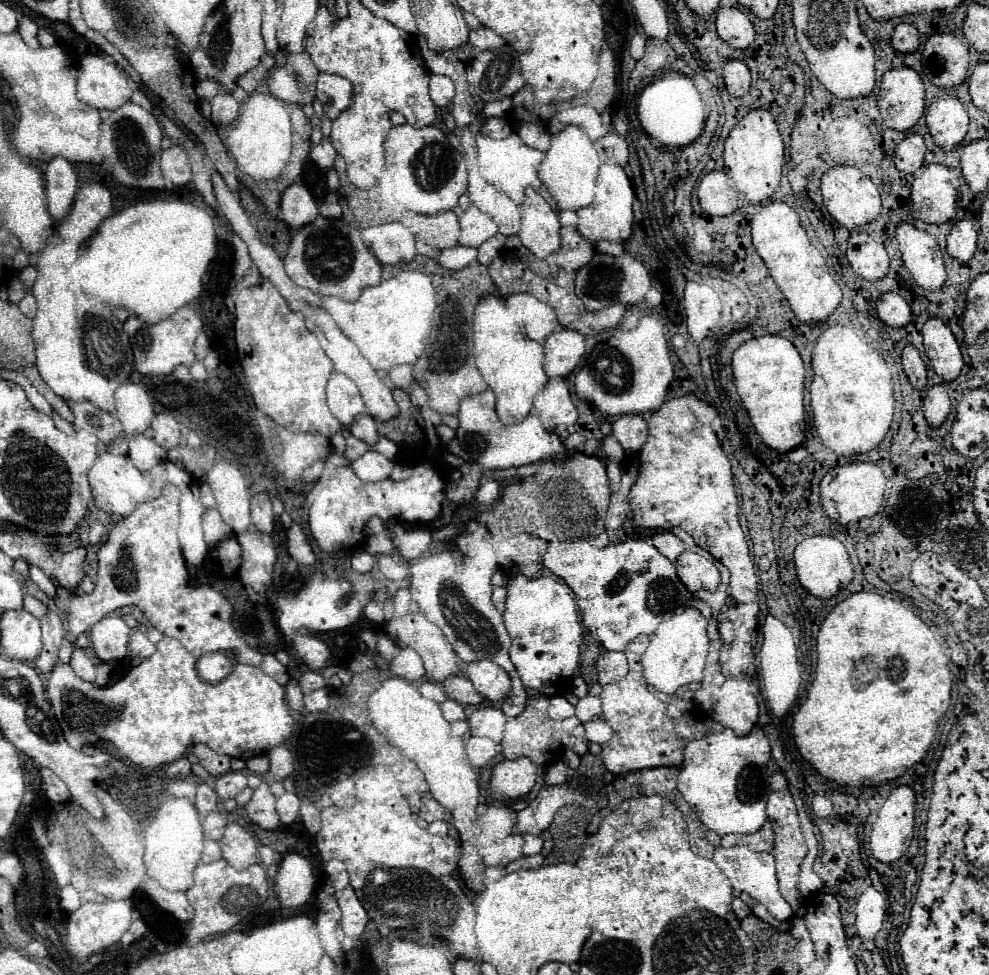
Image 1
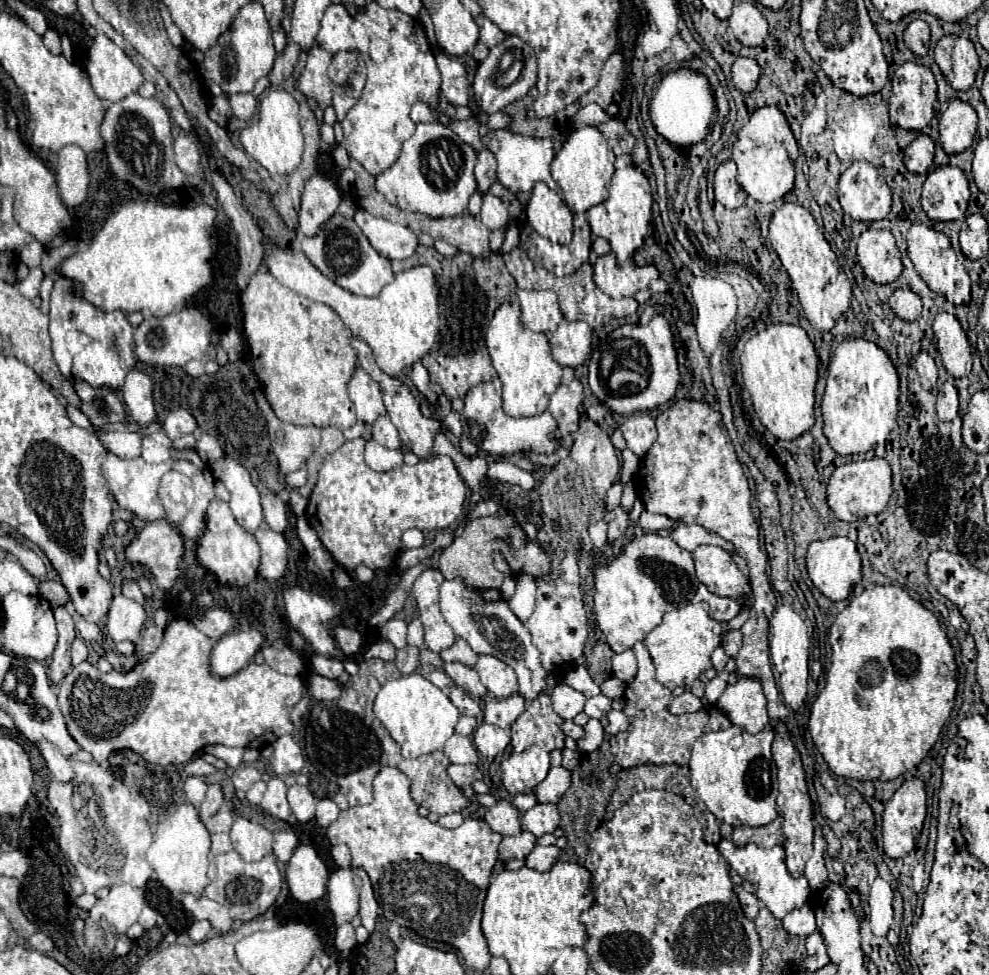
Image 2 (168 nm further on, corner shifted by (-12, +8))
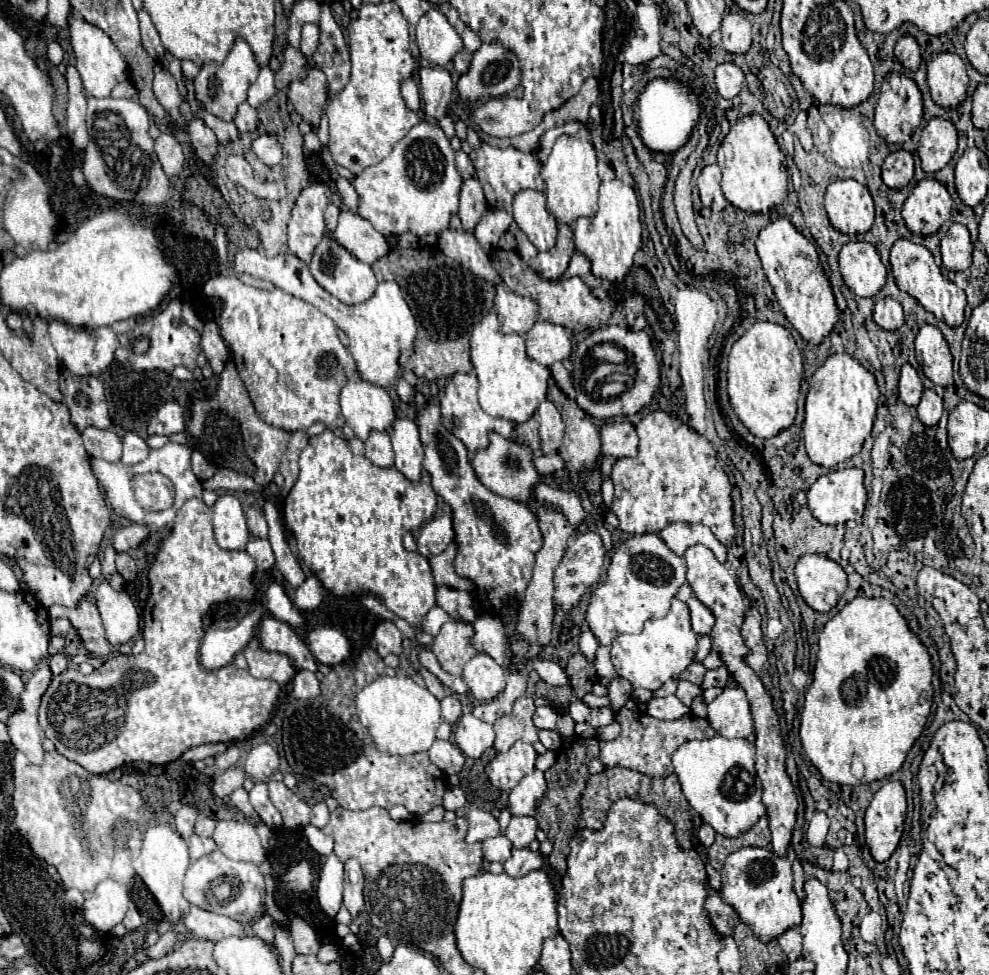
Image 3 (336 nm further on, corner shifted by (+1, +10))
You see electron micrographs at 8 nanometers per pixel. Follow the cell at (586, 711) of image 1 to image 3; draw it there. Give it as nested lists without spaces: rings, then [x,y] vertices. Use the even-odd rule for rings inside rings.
[[[582,700],[572,702],[570,708],[568,708],[568,712],[570,712],[570,716],[574,718],[574,722],[586,722],[586,720],[590,718],[590,708],[588,708]]]

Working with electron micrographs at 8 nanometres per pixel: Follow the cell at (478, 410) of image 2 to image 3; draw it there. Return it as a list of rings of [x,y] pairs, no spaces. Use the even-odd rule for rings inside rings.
[[[474,372],[454,374],[454,376],[448,380],[446,390],[444,390],[444,396],[442,396],[442,402],[440,402],[440,410],[442,410],[442,424],[444,424],[456,438],[460,438],[470,452],[488,448],[488,442],[490,442],[488,436],[490,436],[492,432],[502,434],[504,438],[510,438],[510,434],[514,432],[514,424],[512,424],[510,420],[494,418],[494,416],[486,414],[486,412],[480,408],[480,404],[478,404],[478,378],[476,378]]]

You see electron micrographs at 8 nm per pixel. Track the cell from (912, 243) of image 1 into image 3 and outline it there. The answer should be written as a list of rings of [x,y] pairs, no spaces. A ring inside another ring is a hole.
[[[898,238],[890,250],[890,264],[898,288],[914,296],[928,312],[932,312],[936,318],[942,318],[948,326],[958,326],[964,320],[964,308],[966,308],[964,290],[958,288],[952,280],[948,280],[940,272],[940,266],[934,262],[934,256],[926,246],[916,244],[908,238]]]

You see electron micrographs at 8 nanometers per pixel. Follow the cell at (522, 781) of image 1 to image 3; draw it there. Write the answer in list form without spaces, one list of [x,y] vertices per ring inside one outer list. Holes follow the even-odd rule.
[[[516,742],[508,752],[498,754],[494,760],[488,762],[486,774],[498,790],[512,790],[526,774],[535,770],[538,757],[532,744]]]

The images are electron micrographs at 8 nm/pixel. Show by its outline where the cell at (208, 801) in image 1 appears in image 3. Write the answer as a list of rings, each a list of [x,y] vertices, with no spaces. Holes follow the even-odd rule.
[[[184,804],[176,816],[174,816],[174,824],[176,824],[176,830],[180,832],[180,836],[184,840],[188,840],[192,834],[194,834],[194,822],[198,818],[198,806],[196,804]]]

